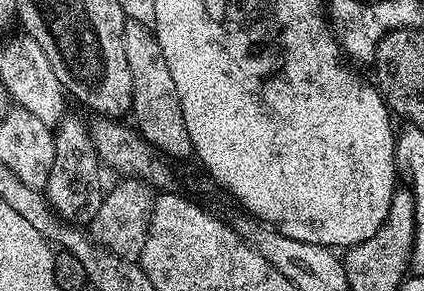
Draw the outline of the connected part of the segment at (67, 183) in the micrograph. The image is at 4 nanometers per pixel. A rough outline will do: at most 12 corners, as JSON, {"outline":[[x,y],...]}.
{"outline":[[65,116],[43,193],[65,222],[91,227],[102,163],[82,121]]}

